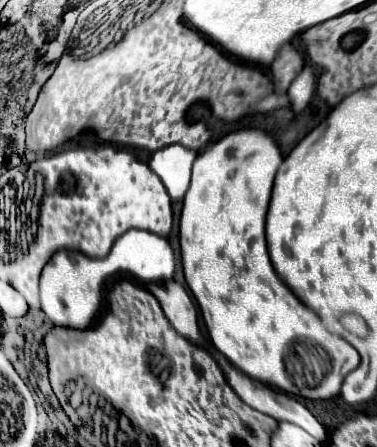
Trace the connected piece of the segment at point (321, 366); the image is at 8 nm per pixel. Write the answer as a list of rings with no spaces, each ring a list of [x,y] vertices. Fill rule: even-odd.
[[[256,127],[232,131],[198,153],[180,215],[184,277],[200,305],[210,341],[234,367],[290,395],[326,401],[340,393],[344,375],[358,367],[360,355],[346,339],[328,331],[322,319],[288,289],[270,263],[264,219],[280,163],[282,151],[274,137]],[[300,337],[310,339],[320,351],[308,381],[298,387],[286,371],[284,351],[290,339]]]

